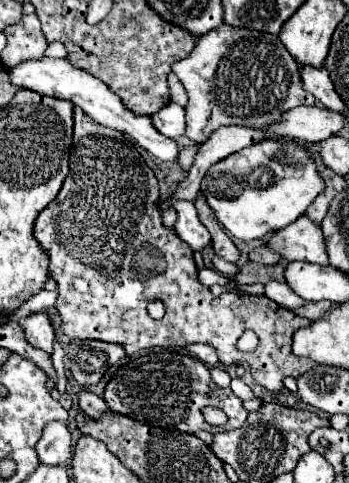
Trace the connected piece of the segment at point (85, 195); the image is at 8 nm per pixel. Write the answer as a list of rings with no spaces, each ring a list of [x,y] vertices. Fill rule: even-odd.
[[[75,115],[75,133],[73,147],[69,155],[69,175],[47,209],[43,209],[35,221],[35,237],[41,247],[49,253],[49,273],[59,283],[59,299],[55,303],[63,325],[61,331],[69,339],[99,339],[109,343],[121,343],[127,355],[133,355],[141,349],[149,347],[183,347],[187,343],[207,343],[217,349],[219,361],[229,365],[245,363],[253,379],[265,389],[277,393],[283,391],[285,377],[299,377],[305,371],[313,369],[317,363],[311,359],[303,359],[293,355],[291,337],[299,327],[307,327],[311,321],[295,315],[293,311],[281,309],[265,295],[245,295],[239,291],[223,293],[219,297],[211,295],[211,289],[201,285],[195,273],[193,251],[187,243],[175,243],[179,239],[173,231],[165,229],[159,213],[159,185],[155,173],[149,165],[139,157],[135,145],[129,143],[123,133],[99,131],[97,125],[91,125],[91,117],[87,117],[87,125],[83,115]],[[159,299],[165,305],[163,319],[155,321],[147,315],[147,303]],[[253,329],[259,337],[259,345],[253,353],[243,353],[237,349],[237,339],[243,331]]]

